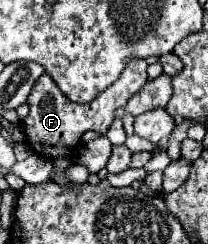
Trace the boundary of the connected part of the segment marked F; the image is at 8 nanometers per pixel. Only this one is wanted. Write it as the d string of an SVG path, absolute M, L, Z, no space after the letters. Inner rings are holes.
M133 59L127 69L121 73L121 77L109 85L109 89L105 89L99 97L95 97L91 103L85 103L85 105L79 105L79 103L73 103L69 101L61 89L55 85L55 81L47 75L41 75L31 93L29 93L29 99L27 99L27 105L29 105L29 115L21 121L23 125L23 131L27 135L27 143L29 147L43 155L43 157L49 157L53 161L59 161L59 159L71 159L73 155L73 149L77 147L77 143L81 141L83 133L93 129L93 131L99 131L101 135L109 129L109 125L113 123L115 119L115 111L119 107L125 107L127 101L131 99L131 95L135 95L143 85L147 83L147 63L143 59Z

